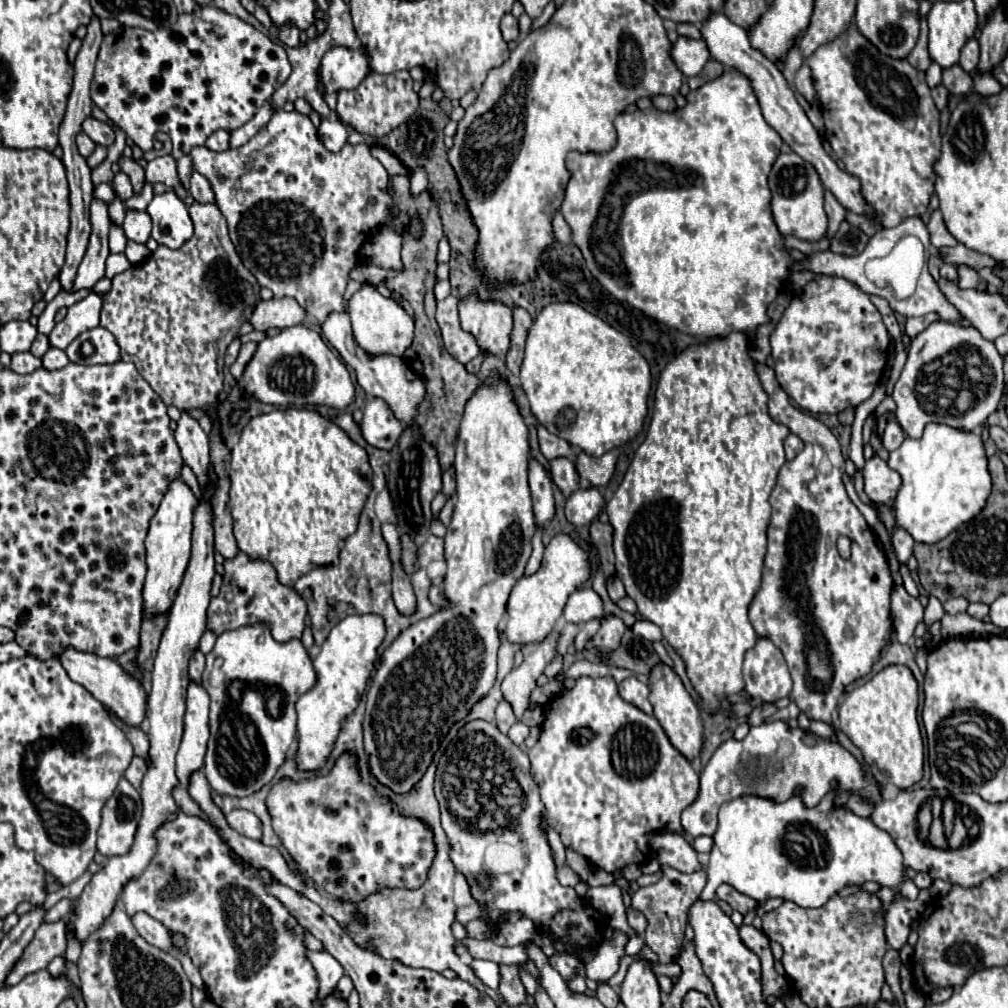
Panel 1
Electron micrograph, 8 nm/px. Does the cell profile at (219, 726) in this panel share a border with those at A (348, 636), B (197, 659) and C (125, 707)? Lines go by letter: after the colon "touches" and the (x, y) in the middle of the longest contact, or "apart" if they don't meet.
A: touches (301, 695)
B: touches (204, 667)
C: apart

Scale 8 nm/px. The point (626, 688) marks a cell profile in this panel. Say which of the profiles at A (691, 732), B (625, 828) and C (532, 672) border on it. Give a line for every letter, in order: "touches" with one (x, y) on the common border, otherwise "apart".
A: touches (649, 700)
B: touches (630, 702)
C: apart

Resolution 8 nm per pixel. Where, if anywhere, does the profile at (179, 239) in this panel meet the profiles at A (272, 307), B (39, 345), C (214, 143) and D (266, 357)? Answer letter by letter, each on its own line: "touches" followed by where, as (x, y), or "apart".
A: apart
B: apart
C: apart
D: apart

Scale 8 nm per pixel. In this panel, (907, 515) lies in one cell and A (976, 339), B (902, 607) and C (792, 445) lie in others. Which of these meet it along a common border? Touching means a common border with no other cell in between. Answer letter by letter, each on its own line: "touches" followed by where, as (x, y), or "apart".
A: touches (942, 423)
B: apart
C: apart

